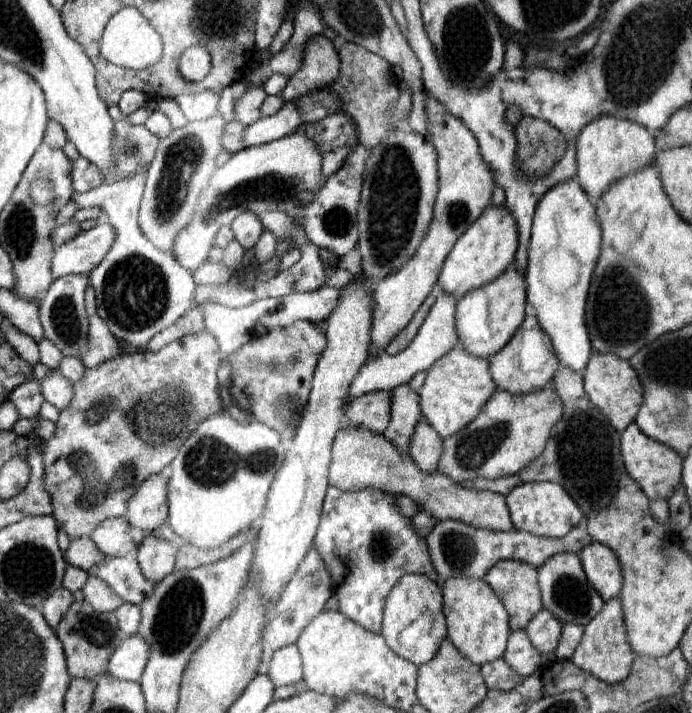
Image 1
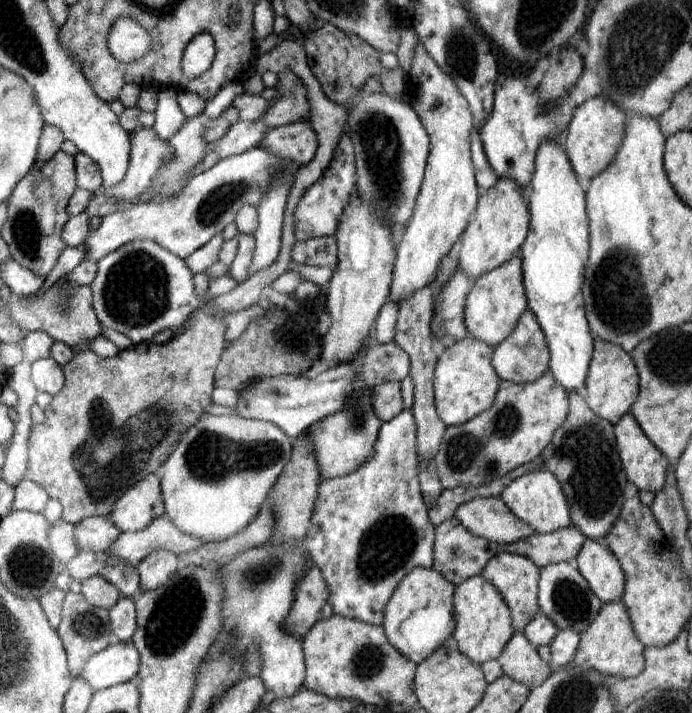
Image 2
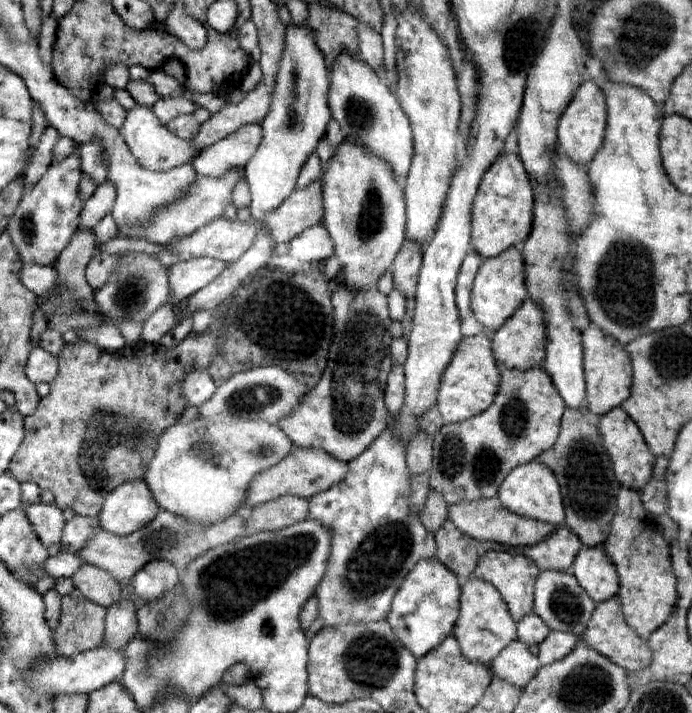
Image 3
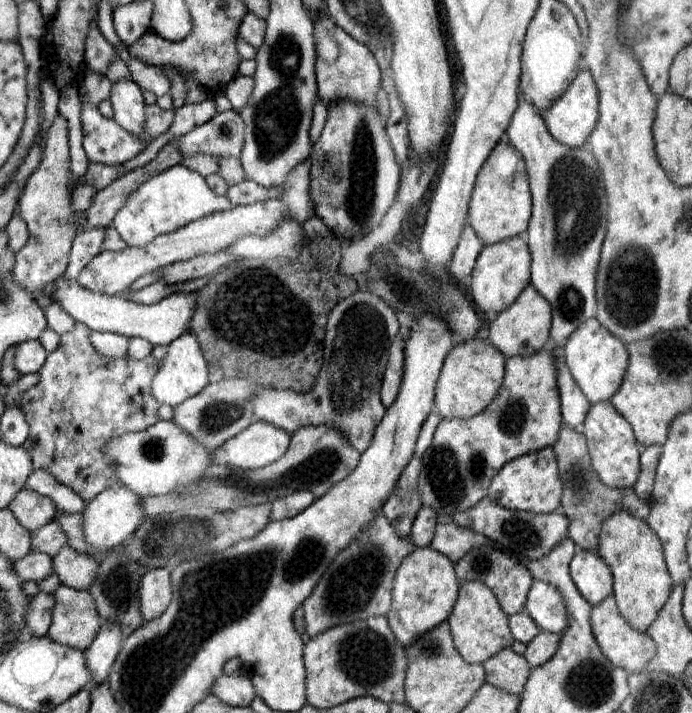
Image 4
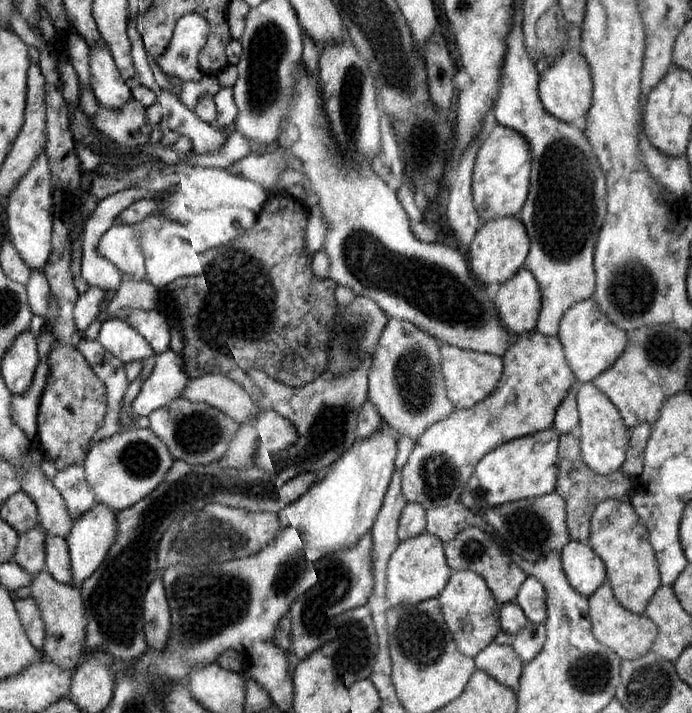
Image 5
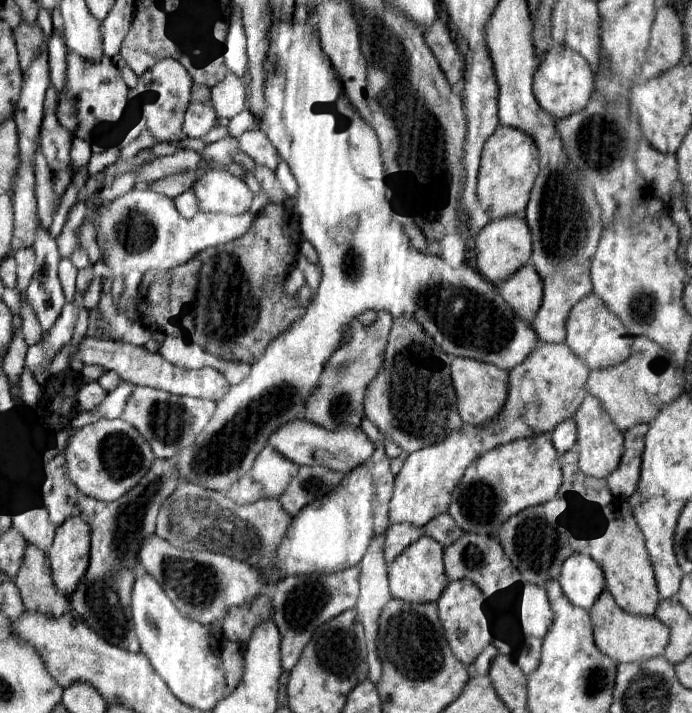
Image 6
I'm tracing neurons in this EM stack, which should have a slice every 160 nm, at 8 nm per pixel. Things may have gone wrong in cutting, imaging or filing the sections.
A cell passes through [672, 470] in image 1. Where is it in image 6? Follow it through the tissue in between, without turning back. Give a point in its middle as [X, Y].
[599, 445]

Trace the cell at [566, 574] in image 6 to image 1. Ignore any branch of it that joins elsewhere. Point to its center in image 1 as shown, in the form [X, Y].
[601, 566]

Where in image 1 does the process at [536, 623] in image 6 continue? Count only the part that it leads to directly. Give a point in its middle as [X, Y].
[564, 590]

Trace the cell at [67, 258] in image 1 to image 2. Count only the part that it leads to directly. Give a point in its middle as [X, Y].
[209, 204]

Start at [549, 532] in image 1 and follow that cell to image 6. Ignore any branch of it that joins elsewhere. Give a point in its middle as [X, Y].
[504, 481]

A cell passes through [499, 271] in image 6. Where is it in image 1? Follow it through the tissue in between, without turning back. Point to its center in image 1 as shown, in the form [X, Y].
[487, 319]

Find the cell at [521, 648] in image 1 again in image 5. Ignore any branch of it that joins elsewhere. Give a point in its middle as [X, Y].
[501, 662]

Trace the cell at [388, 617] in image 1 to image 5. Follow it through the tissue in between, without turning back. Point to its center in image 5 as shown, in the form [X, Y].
[417, 570]

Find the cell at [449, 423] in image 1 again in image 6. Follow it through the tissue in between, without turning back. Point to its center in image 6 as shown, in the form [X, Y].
[481, 389]

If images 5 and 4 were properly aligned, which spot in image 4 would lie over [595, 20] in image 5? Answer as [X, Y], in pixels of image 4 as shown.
[598, 30]

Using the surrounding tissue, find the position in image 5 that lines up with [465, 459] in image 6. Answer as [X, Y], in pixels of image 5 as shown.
[462, 449]

